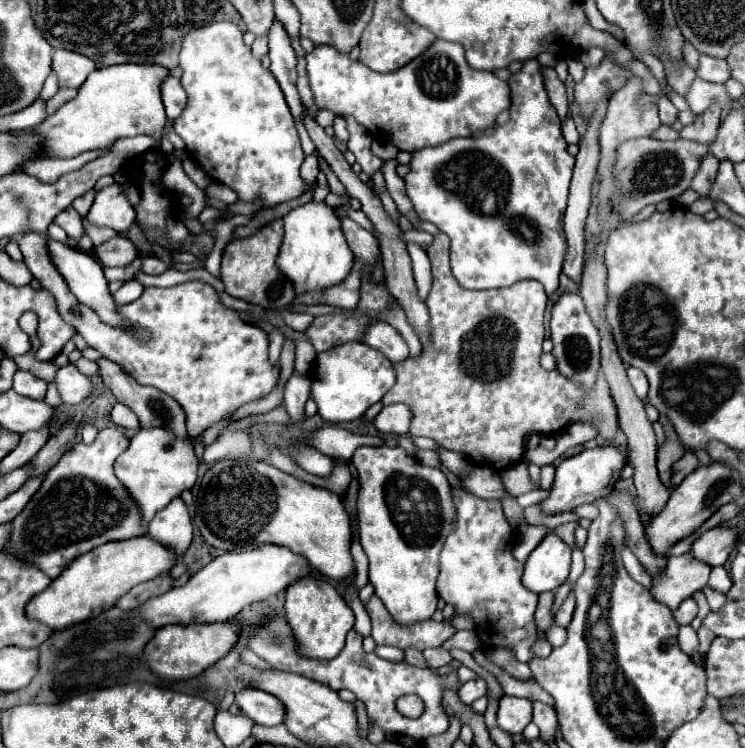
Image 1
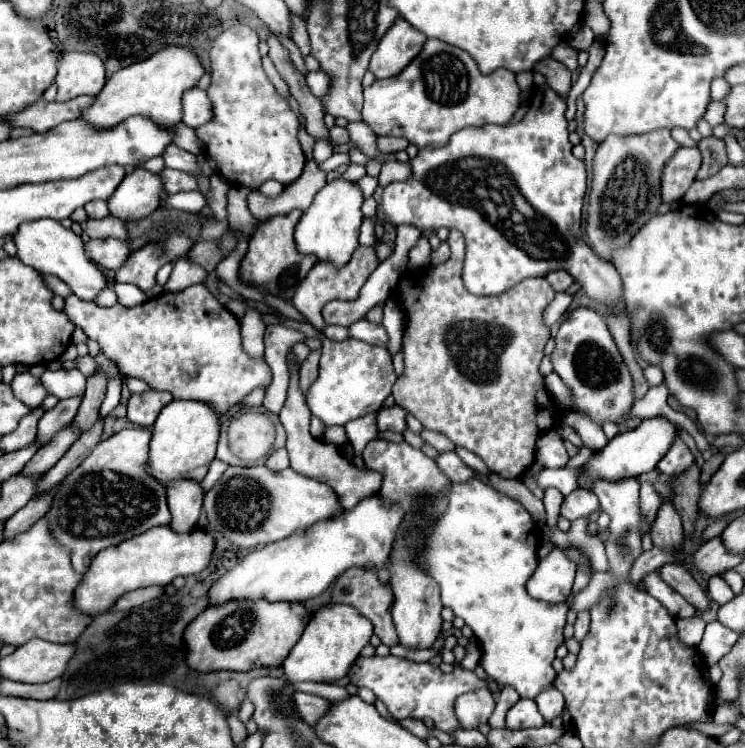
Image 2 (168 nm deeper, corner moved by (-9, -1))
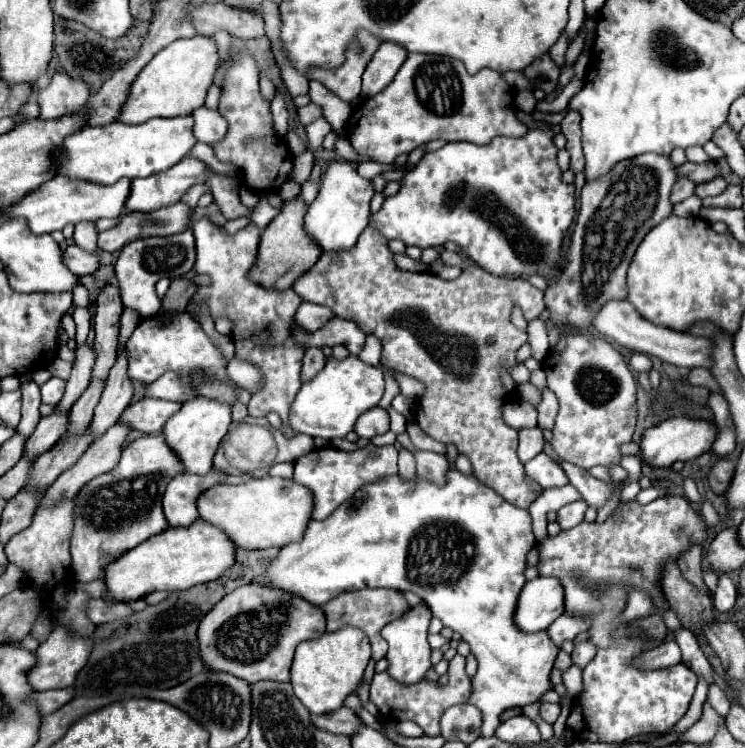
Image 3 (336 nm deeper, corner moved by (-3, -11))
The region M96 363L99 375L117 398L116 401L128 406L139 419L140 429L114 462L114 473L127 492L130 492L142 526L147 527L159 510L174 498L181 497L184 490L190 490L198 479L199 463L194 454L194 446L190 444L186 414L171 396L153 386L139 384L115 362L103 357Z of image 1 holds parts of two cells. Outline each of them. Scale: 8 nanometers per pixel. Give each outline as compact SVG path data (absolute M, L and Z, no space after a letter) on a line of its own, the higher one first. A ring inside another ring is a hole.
M102 358L96 361L99 366L99 375L102 377L104 384L114 394L116 401L128 406L139 419L140 428L166 428L171 431L177 439L188 439L189 433L186 428L186 414L182 410L179 403L171 398L168 394L164 394L161 390L139 384L135 378L128 376L127 372L122 370L118 364Z
M140 428L114 462L115 477L135 501L142 526L147 527L159 510L195 485L199 463L193 447L189 438L177 439L166 428Z

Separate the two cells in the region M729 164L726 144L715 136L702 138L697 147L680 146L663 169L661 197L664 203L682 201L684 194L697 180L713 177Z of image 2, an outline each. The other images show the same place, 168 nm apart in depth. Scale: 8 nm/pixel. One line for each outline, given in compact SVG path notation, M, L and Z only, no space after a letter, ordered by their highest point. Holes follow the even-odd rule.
M715 136L702 138L697 142L698 150L701 153L701 167L697 174L697 180L713 177L722 167L729 164L726 144L723 139Z
M680 146L663 169L661 197L664 203L682 201L684 194L697 178L701 167L701 153L698 147Z

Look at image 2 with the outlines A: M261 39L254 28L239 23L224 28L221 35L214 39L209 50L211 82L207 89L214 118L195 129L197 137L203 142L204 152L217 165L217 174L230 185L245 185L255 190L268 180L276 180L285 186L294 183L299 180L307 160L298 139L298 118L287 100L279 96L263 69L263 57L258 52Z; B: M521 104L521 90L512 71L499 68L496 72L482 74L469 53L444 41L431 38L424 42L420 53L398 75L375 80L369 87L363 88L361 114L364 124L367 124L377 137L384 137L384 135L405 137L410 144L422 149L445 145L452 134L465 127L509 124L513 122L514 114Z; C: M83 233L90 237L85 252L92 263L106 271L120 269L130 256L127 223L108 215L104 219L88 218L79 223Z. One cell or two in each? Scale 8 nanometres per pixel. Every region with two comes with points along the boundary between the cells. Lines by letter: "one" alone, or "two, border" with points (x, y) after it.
A: one
B: one
C: two, border (90, 239), (114, 237), (126, 240)

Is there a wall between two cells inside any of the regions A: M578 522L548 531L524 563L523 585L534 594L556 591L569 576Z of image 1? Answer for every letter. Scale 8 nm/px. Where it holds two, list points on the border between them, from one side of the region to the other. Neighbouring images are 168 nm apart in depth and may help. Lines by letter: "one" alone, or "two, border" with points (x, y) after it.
A: two, border (552, 531), (562, 539), (571, 549)

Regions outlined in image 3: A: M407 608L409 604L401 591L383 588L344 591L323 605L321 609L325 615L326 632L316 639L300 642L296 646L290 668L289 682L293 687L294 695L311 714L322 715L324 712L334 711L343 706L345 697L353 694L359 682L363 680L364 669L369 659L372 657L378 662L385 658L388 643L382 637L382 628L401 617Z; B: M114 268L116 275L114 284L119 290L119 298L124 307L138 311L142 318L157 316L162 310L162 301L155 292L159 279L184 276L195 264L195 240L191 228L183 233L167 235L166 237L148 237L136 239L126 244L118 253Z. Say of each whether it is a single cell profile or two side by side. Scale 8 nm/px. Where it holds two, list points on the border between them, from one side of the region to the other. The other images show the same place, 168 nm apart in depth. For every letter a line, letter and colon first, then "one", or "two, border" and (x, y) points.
A: two, border (326, 630), (337, 629), (346, 623), (358, 626), (369, 641), (371, 656)
B: one

